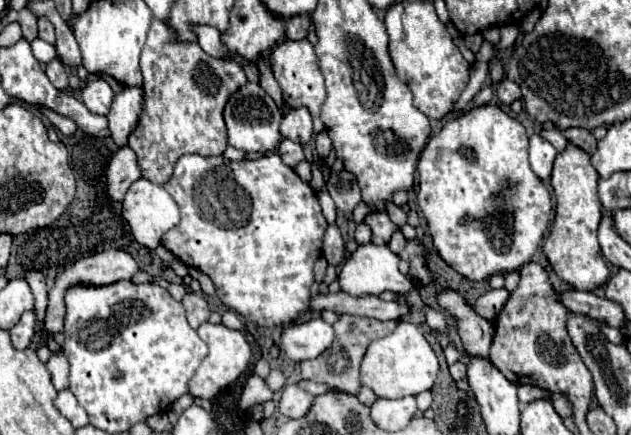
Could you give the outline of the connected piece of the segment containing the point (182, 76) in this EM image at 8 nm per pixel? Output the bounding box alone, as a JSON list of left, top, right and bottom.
[128,18,248,186]

